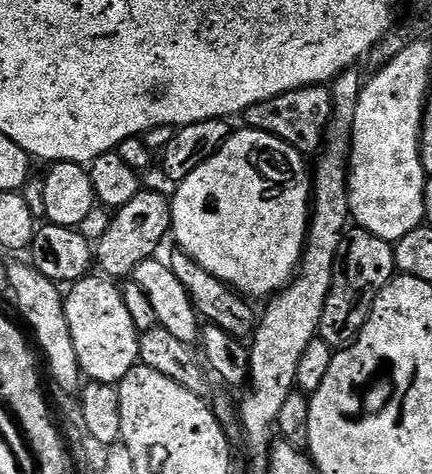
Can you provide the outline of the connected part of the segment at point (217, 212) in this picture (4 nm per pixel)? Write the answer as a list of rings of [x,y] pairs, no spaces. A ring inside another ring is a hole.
[[[247,126],[233,131],[228,141],[214,153],[206,162],[202,162],[202,166],[198,166],[198,170],[194,170],[194,174],[190,174],[186,179],[179,181],[175,185],[176,193],[171,193],[170,203],[172,205],[172,231],[171,235],[176,236],[179,251],[184,252],[190,258],[194,258],[194,262],[198,262],[198,266],[202,266],[202,270],[210,270],[210,274],[214,274],[214,278],[218,278],[222,282],[226,282],[233,292],[240,293],[245,298],[253,298],[252,296],[264,296],[263,298],[271,298],[276,295],[280,289],[287,286],[288,281],[296,275],[301,257],[304,254],[304,243],[308,239],[308,218],[310,215],[310,205],[312,202],[312,181],[310,179],[310,168],[304,165],[306,160],[305,153],[298,151],[294,146],[290,146],[286,142],[282,142],[282,138],[274,138],[265,132],[259,132]]]

